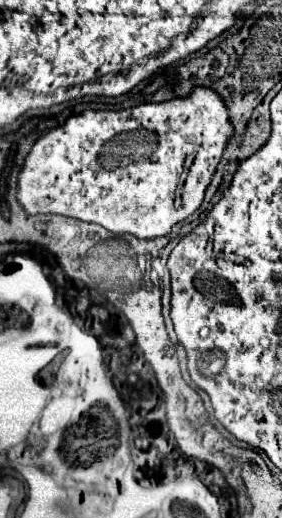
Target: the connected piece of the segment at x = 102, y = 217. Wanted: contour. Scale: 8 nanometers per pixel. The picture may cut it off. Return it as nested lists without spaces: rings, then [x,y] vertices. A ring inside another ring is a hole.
[[[197,85],[193,87],[193,91],[183,99],[183,97],[175,97],[171,101],[163,101],[163,103],[143,103],[143,105],[137,105],[133,109],[127,109],[127,111],[85,111],[81,115],[75,115],[71,119],[67,119],[65,125],[45,133],[35,145],[33,149],[29,151],[27,159],[25,159],[25,167],[21,171],[21,177],[19,177],[19,191],[17,191],[17,199],[19,203],[25,207],[25,211],[29,215],[35,215],[35,213],[59,213],[59,215],[65,215],[65,217],[75,217],[75,219],[81,219],[81,221],[89,221],[89,223],[99,223],[103,225],[105,229],[109,229],[111,233],[131,233],[139,239],[155,239],[155,237],[163,237],[171,231],[171,227],[179,221],[183,221],[185,217],[189,217],[203,201],[205,197],[205,189],[209,187],[213,175],[215,175],[215,169],[221,161],[221,155],[223,151],[227,149],[229,141],[233,139],[233,123],[231,123],[231,117],[229,117],[229,107],[225,103],[225,99],[211,87],[205,87],[205,85]]]

